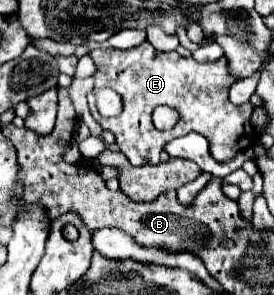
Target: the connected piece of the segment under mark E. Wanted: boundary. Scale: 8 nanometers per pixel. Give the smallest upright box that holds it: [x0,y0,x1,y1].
[88,41,254,165]

